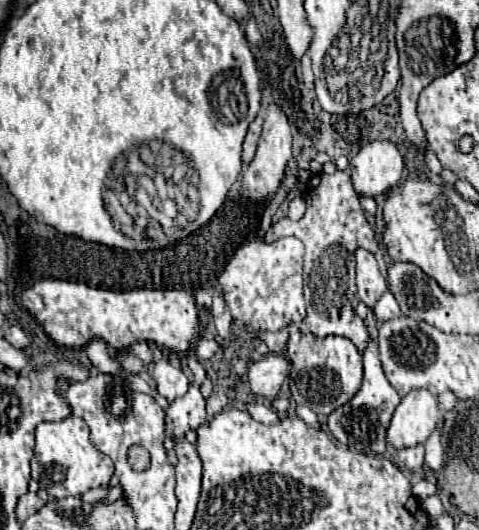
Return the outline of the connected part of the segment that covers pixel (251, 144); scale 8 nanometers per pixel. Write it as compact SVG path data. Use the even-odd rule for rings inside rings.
M257 115L255 121L249 125L249 131L247 131L247 137L243 143L243 167L247 167L251 163L251 159L255 157L255 149L257 149L259 137L261 137L261 125L263 125L261 115Z

